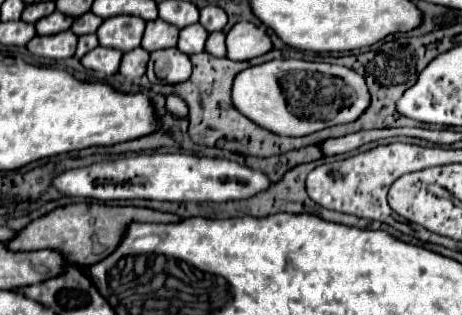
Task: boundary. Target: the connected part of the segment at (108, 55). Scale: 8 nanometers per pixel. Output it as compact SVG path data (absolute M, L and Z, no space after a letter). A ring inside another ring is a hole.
M95 47L93 51L89 51L85 57L81 57L81 65L89 71L97 71L97 73L105 73L105 75L113 75L119 69L123 53L115 51L115 49L105 49L105 47Z

